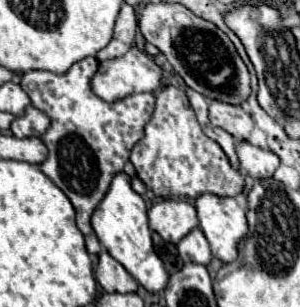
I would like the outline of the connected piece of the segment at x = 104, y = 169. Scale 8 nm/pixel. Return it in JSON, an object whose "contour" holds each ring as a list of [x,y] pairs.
{"contour":[[[85,57],[77,63],[71,65],[71,69],[63,75],[57,73],[49,73],[49,71],[27,71],[21,75],[21,89],[29,95],[31,103],[41,109],[43,113],[49,115],[51,125],[47,129],[47,133],[41,137],[41,141],[45,143],[45,147],[49,149],[47,159],[41,163],[41,171],[69,197],[69,201],[75,207],[77,213],[77,227],[81,229],[81,233],[85,235],[85,245],[91,257],[97,257],[101,245],[91,229],[91,213],[95,211],[95,207],[99,205],[99,201],[105,197],[107,187],[111,183],[111,177],[115,173],[119,173],[123,169],[123,165],[129,161],[129,153],[133,149],[133,145],[141,139],[143,127],[149,121],[153,109],[155,109],[155,97],[153,93],[133,93],[121,101],[113,101],[107,103],[103,99],[99,99],[91,89],[89,89],[89,81],[93,77],[93,73],[97,71],[97,59],[95,57]]]}

